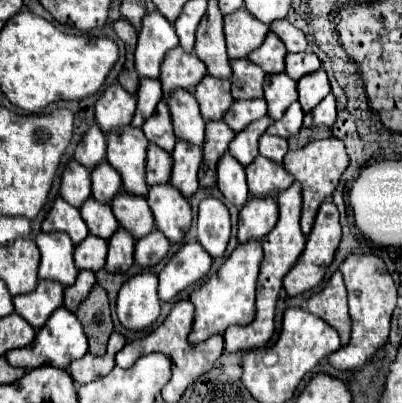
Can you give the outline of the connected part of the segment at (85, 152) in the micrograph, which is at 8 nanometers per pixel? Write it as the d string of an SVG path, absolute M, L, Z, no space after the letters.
M96 122L88 126L82 142L76 146L74 158L86 168L94 168L106 158L106 134L100 130Z

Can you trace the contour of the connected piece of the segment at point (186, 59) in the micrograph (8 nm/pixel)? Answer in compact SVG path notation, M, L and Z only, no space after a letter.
M172 48L160 68L160 82L164 96L168 96L174 88L194 88L206 74L204 62L198 60L194 52L186 52L184 48Z

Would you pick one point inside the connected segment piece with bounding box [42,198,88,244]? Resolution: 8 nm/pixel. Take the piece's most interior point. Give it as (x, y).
(62, 217)

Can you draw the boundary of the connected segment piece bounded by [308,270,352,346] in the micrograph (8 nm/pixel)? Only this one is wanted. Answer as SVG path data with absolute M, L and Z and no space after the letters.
M338 270L332 274L332 278L326 282L326 286L318 294L310 296L308 310L324 318L332 328L338 330L342 346L348 344L352 322L350 322L348 304L346 304L346 286Z

